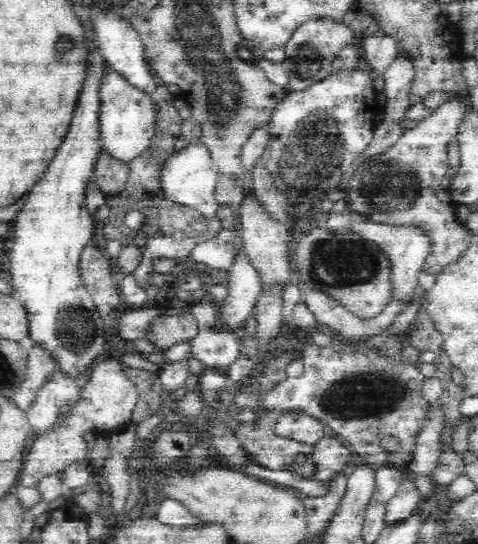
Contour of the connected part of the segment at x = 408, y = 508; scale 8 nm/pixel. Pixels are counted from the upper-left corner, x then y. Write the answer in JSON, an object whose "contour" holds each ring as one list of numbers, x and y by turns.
{"contour":[[402,482,392,499,389,499,384,509,384,525,393,528,405,524,418,509,418,503,423,497,416,491,412,482]]}

